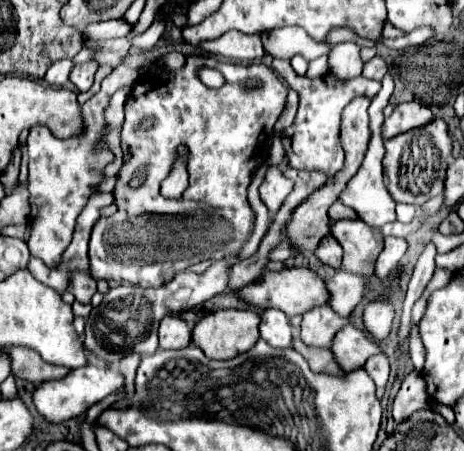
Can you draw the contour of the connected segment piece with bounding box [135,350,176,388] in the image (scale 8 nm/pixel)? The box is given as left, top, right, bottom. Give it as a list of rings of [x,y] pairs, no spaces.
[[[158,350],[156,354],[142,358],[136,372],[135,388],[140,386],[140,382],[148,382],[148,378],[152,378],[156,374],[156,370],[160,370],[160,366],[164,366],[164,358],[176,358],[176,350]]]

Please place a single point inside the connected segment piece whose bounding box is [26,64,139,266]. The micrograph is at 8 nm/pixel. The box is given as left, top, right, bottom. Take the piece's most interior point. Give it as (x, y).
(63, 174)

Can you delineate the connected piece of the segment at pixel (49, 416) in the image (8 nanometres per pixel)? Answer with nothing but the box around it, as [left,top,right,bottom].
[32,366,122,424]

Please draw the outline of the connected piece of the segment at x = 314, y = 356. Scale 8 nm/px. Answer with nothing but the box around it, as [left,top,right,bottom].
[292,336,344,374]

